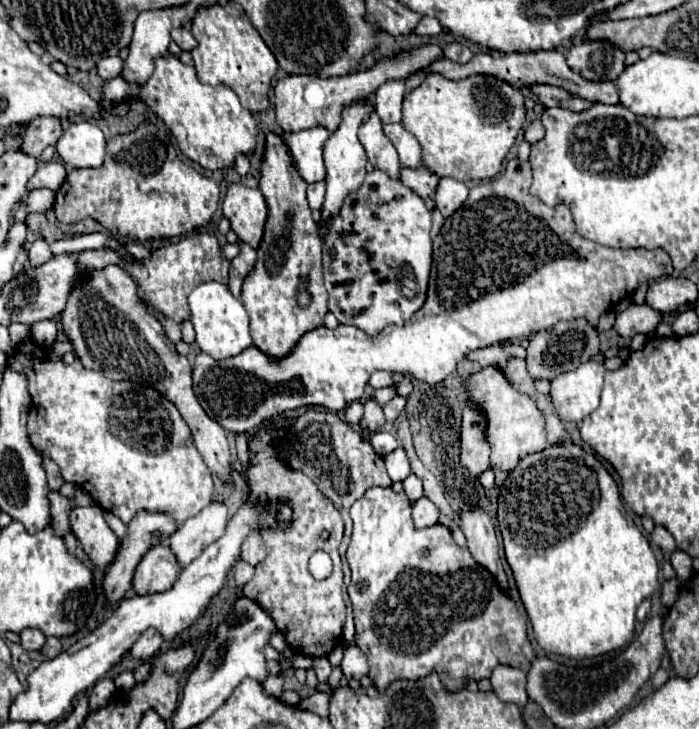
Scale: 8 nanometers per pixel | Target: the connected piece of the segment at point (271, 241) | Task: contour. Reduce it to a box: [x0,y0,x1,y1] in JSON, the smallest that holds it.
[241,132,327,358]

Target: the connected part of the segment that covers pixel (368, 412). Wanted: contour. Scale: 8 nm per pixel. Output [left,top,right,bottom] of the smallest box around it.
[361,398,385,436]

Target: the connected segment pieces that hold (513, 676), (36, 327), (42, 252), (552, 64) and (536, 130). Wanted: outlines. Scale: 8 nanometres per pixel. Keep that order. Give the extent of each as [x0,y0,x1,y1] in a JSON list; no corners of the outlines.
[[491,664,529,708],[31,320,57,348],[27,240,53,268],[405,50,619,104],[525,120,545,144]]

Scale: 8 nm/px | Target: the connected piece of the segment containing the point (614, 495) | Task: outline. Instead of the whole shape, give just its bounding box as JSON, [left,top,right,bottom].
[497,442,659,658]

